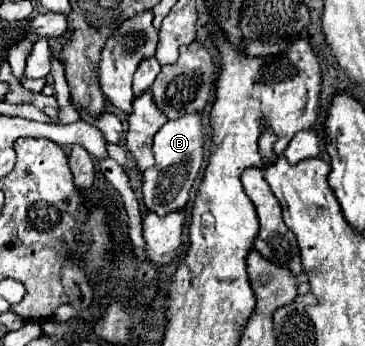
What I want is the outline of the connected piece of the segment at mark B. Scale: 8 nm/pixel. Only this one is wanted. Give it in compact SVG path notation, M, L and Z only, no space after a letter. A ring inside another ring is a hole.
M191 112L163 124L163 128L153 138L155 164L143 172L143 200L151 212L163 216L185 206L189 190L203 166L207 142L209 136L205 134L203 112Z

